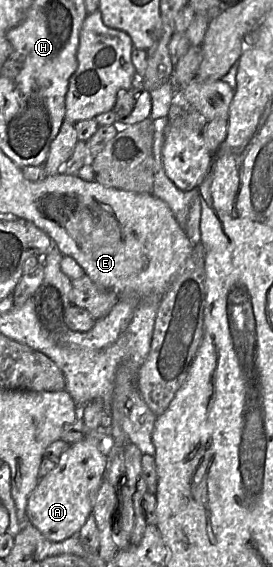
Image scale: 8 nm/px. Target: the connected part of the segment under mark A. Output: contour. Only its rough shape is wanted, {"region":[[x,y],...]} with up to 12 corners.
{"region":[[71,444],[28,499],[48,540],[78,534],[108,467],[105,448]]}

